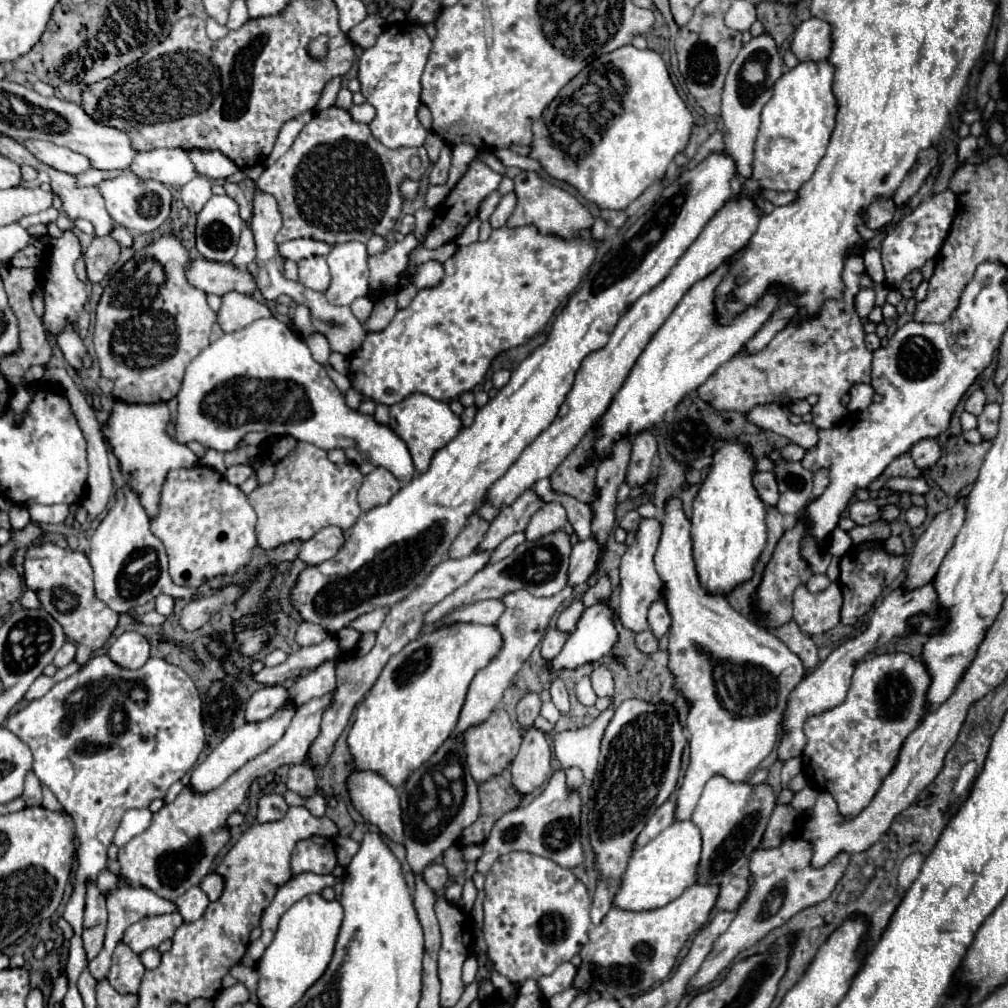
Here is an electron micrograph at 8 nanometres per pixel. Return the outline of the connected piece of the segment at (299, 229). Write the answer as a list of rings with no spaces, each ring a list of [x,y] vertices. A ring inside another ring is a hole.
[[[330,107],[326,111],[318,111],[310,123],[294,139],[292,147],[272,165],[266,167],[264,173],[256,181],[256,189],[260,193],[274,195],[278,203],[278,211],[282,213],[282,229],[276,235],[276,243],[284,243],[290,239],[316,239],[328,245],[346,243],[346,241],[362,241],[366,243],[372,235],[386,235],[394,229],[402,211],[402,197],[398,193],[398,185],[404,177],[420,179],[422,173],[430,167],[430,159],[424,147],[416,149],[388,149],[378,143],[368,125],[356,123],[348,111],[338,107]],[[418,155],[422,165],[418,169],[410,167],[410,157]]]

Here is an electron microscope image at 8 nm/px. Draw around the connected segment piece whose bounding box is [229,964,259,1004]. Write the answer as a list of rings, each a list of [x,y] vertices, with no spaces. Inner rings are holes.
[[[241,964],[235,965],[229,972],[237,981],[243,983],[250,992],[249,1001],[258,1003],[256,989],[259,975],[254,968],[246,967]]]

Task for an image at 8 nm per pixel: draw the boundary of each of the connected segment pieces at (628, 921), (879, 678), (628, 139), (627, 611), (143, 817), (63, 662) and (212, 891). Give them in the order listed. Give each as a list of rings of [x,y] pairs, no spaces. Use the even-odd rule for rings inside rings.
[[[692,885],[678,899],[660,909],[632,913],[612,907],[602,919],[602,925],[590,929],[590,941],[580,951],[582,965],[578,967],[572,985],[580,993],[592,989],[602,997],[618,1001],[622,997],[646,993],[654,983],[660,983],[670,975],[684,943],[710,919],[716,897],[718,885]]]
[[[908,653],[876,655],[856,665],[848,697],[842,705],[824,711],[822,715],[814,715],[806,721],[804,733],[808,737],[808,743],[802,753],[802,773],[808,777],[814,789],[828,791],[834,797],[844,821],[856,817],[872,801],[884,777],[894,769],[902,743],[918,727],[926,711],[928,685],[930,675],[922,661],[912,659]]]
[[[624,45],[612,53],[606,53],[602,57],[598,57],[596,61],[592,61],[590,65],[586,65],[558,95],[556,99],[544,109],[544,115],[540,117],[540,121],[534,121],[534,137],[532,137],[532,143],[530,143],[530,153],[528,157],[536,159],[542,169],[558,179],[558,181],[566,181],[570,183],[572,187],[576,187],[584,199],[588,199],[590,203],[596,203],[600,209],[626,209],[638,195],[642,195],[652,183],[656,183],[658,179],[664,177],[668,165],[672,163],[674,155],[676,153],[682,153],[688,145],[688,139],[690,139],[690,131],[692,131],[692,125],[694,125],[694,119],[692,119],[692,113],[688,111],[688,107],[684,105],[684,101],[680,99],[676,87],[672,85],[670,81],[670,75],[668,75],[668,69],[666,69],[666,63],[662,61],[662,57],[656,53],[656,51],[650,51],[650,49],[636,49],[632,45]]]
[[[642,519],[638,525],[638,535],[636,541],[628,547],[628,551],[624,553],[622,561],[620,561],[620,593],[618,593],[618,619],[620,623],[634,631],[646,631],[648,629],[648,605],[662,597],[662,581],[654,569],[654,553],[660,541],[660,531],[662,531],[662,523],[658,519]]]
[[[148,807],[144,809],[130,809],[124,817],[122,817],[122,823],[114,835],[114,845],[122,847],[126,845],[132,837],[140,835],[142,831],[146,831],[150,827],[150,821],[152,821],[152,811]]]
[[[66,641],[66,645],[62,645],[62,649],[56,653],[54,665],[56,667],[66,667],[70,661],[74,661],[74,655],[76,655],[76,645],[72,641]]]
[[[208,873],[202,881],[200,881],[200,889],[208,895],[210,901],[216,901],[222,895],[222,877],[216,873]]]

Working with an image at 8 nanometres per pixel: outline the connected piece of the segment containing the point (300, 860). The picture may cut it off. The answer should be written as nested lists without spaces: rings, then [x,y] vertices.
[[[310,837],[298,841],[292,851],[292,875],[306,871],[312,873],[332,873],[336,867],[336,845],[326,837]]]

